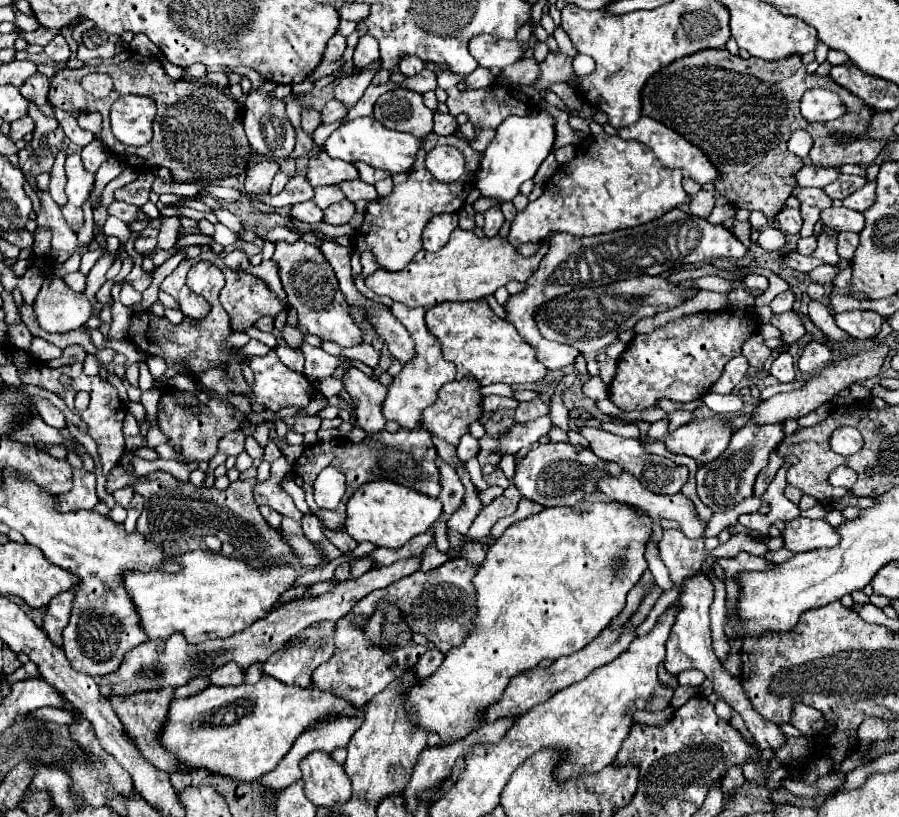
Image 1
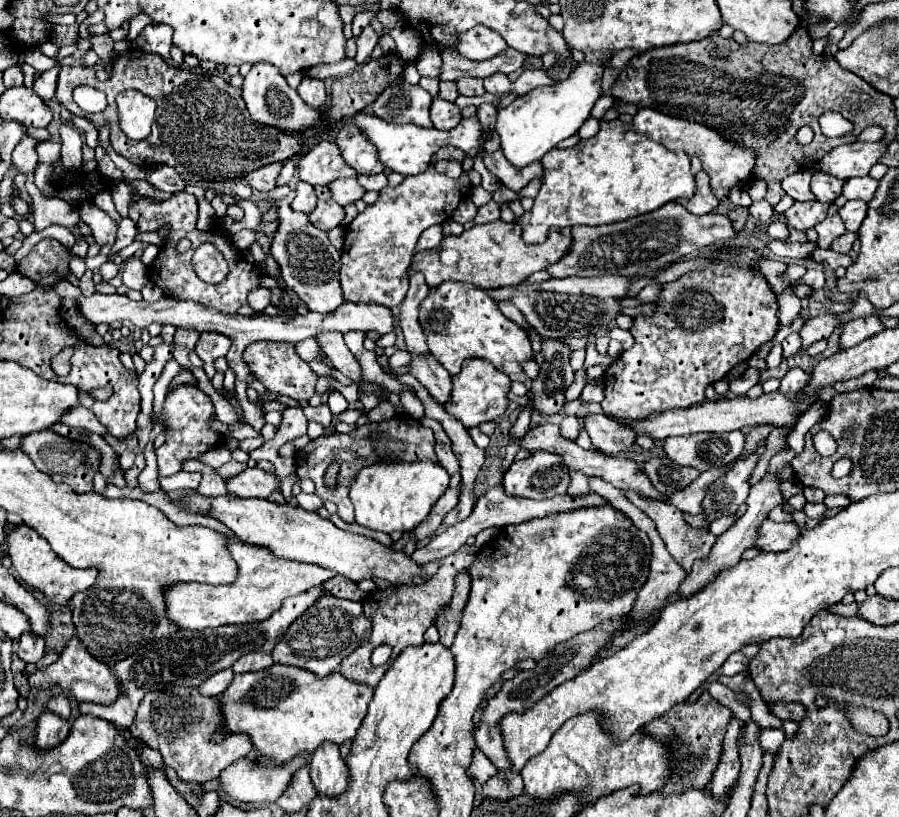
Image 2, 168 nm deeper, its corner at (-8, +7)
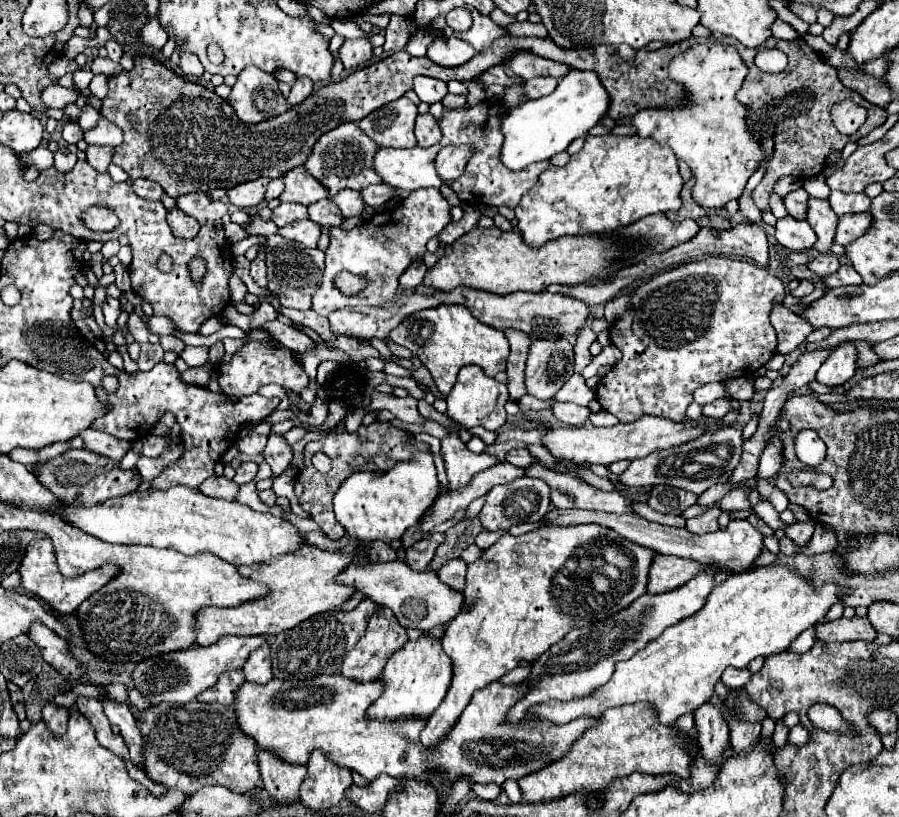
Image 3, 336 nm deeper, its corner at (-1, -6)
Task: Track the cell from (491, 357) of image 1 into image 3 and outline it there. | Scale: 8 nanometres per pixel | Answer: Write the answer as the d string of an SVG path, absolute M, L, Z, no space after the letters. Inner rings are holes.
M437 306L429 310L421 310L417 314L411 314L405 318L397 328L391 330L389 338L405 348L411 350L415 358L427 366L431 372L439 392L449 394L449 390L455 384L457 372L467 366L475 364L485 370L491 378L495 378L499 372L505 370L507 366L507 356L509 356L509 342L503 332L481 324L465 306Z

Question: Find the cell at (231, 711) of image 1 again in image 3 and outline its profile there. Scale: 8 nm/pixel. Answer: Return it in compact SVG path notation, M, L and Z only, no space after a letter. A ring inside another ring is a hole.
M325 674L315 676L313 680L277 680L273 678L267 684L249 684L245 682L237 692L235 712L239 726L245 734L255 738L257 746L261 750L271 750L277 756L281 756L287 762L293 764L305 764L309 760L309 754L313 750L323 750L333 762L347 766L355 772L359 772L365 780L373 780L379 774L387 774L393 778L423 778L425 772L441 772L447 774L451 782L459 778L467 778L475 784L503 784L505 780L519 780L527 774L533 774L551 762L557 762L571 750L571 746L591 728L599 724L599 718L577 718L569 724L553 724L545 720L523 720L523 722L509 722L507 712L509 708L523 698L529 692L529 684L513 684L505 686L501 682L493 682L485 690L479 690L471 698L471 706L465 708L465 714L459 716L455 726L449 730L449 734L433 748L425 748L419 740L421 730L425 728L425 718L403 718L403 720L369 720L365 716L367 708L381 696L383 682L381 678L371 682L357 682L351 678L345 678L341 674Z

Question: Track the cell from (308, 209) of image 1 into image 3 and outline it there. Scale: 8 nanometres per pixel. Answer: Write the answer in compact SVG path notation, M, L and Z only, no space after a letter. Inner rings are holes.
M279 204L279 206L273 210L273 216L271 216L271 220L273 220L277 226L285 226L285 224L289 224L289 222L305 220L305 218L309 218L307 206L301 206L301 204Z

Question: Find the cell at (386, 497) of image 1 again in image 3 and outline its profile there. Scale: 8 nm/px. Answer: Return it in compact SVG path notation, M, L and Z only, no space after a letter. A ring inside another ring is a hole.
M417 452L407 462L397 462L387 472L355 472L351 474L335 494L337 522L347 530L347 536L359 542L383 540L393 542L403 532L417 524L425 510L433 504L439 490L433 452Z

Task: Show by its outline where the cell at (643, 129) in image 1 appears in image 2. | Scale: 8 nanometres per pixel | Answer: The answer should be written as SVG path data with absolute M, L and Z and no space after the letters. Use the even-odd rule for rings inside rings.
M640 109L634 117L634 129L656 143L662 143L670 151L684 151L690 157L698 157L702 161L704 171L710 177L712 189L718 189L718 187L732 189L742 181L750 179L750 171L754 167L754 153L750 149L740 149L738 145L732 145L732 141L724 141L720 133L704 125L700 127L694 121L680 121L678 117L668 117L654 109Z

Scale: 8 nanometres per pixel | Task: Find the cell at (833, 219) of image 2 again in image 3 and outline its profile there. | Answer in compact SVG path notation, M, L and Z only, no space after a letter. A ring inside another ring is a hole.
M809 198L805 220L811 224L811 228L817 234L817 242L813 248L819 252L829 252L829 246L833 244L833 236L837 228L837 214L829 206L829 202L819 198Z

